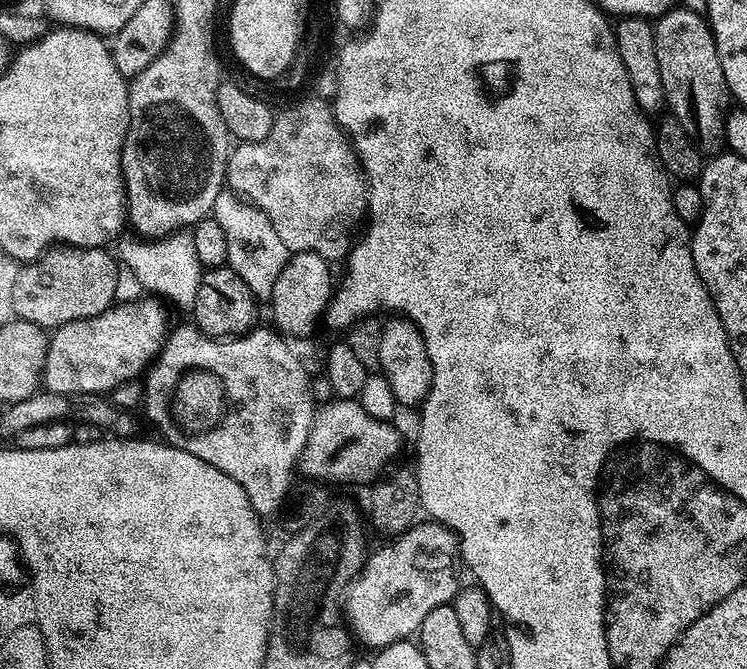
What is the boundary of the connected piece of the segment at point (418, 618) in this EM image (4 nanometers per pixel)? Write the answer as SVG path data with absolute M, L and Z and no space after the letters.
M417 522L407 532L399 533L393 544L384 544L376 553L365 559L360 573L348 583L346 595L342 600L342 612L346 617L347 627L351 635L356 636L371 650L379 650L392 643L407 641L420 631L422 621L430 610L438 610L438 606L451 604L456 593L462 587L462 581L456 577L458 568L458 541L446 525L435 522Z

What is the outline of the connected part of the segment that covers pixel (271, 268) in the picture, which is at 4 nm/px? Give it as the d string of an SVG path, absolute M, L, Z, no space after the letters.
M225 190L218 194L212 207L212 218L225 231L228 263L244 282L246 282L253 296L260 300L269 299L278 275L285 268L289 258L289 251L284 242L274 230L273 223L266 218L266 214L258 211L251 204L245 204L235 193Z

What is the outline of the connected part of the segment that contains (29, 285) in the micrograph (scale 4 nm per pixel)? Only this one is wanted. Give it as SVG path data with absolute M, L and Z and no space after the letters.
M57 247L35 262L19 269L14 287L15 319L34 322L45 330L61 328L66 322L94 318L108 311L117 299L121 265L104 248Z

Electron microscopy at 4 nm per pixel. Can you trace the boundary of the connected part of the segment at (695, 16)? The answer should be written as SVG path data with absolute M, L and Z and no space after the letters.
M675 6L660 15L654 29L667 111L701 149L709 148L709 153L719 153L724 144L724 117L730 111L730 93L722 74L722 62L718 62L712 27L701 13Z

